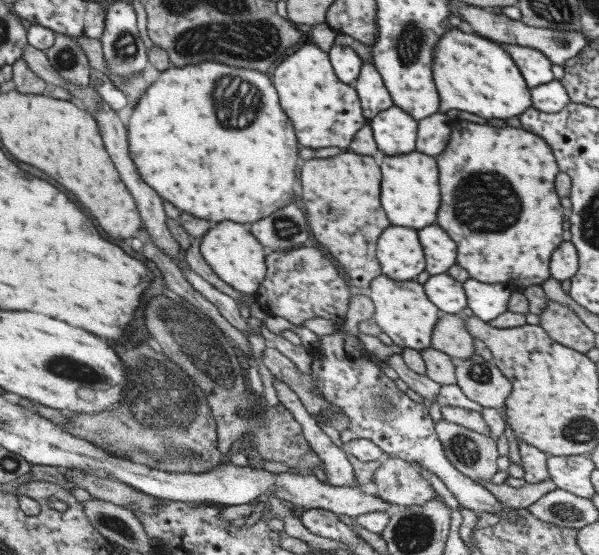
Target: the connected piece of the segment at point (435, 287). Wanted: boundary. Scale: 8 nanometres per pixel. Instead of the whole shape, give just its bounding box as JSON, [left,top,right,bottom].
[423,272,467,314]

